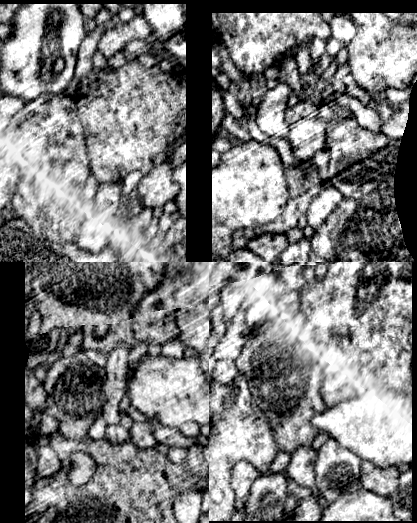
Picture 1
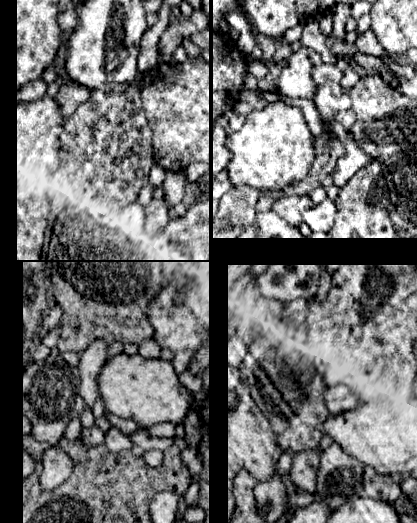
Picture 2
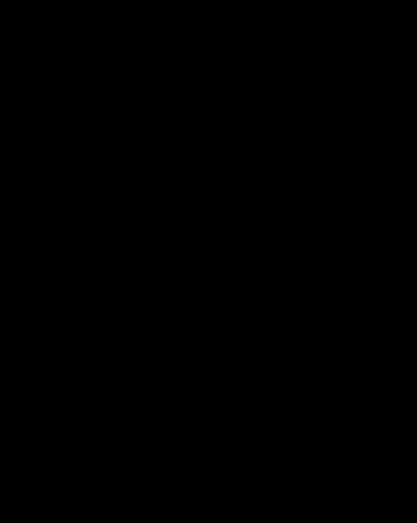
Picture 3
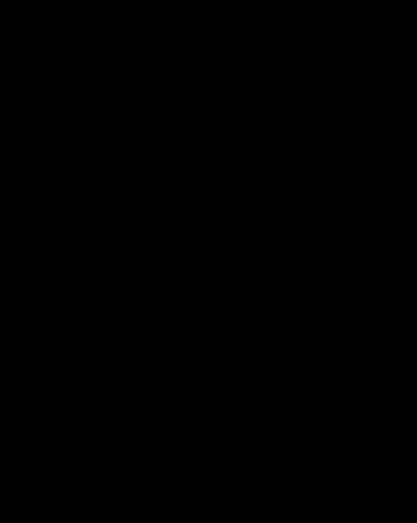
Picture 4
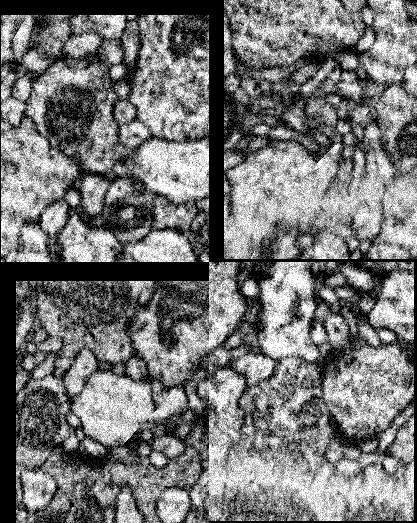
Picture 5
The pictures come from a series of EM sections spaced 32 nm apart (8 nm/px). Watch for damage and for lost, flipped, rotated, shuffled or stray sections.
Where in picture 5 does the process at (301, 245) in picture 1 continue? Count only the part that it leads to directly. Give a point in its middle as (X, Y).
(367, 224)

